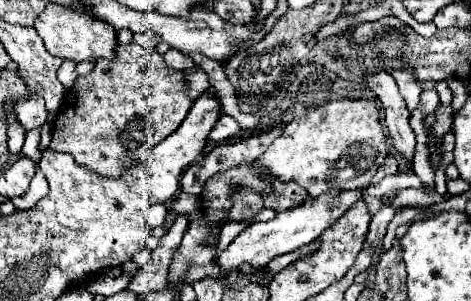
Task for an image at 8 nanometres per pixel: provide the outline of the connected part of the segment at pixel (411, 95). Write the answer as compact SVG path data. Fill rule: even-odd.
M385 66L385 72L389 72L389 74L395 78L397 86L399 86L399 90L401 90L401 96L403 96L405 102L407 102L407 108L409 108L409 110L415 110L415 108L419 106L419 96L421 96L421 92L427 90L429 84L419 82L419 80L415 78L415 74L409 72L409 70L397 70L397 68L387 68L387 66Z

